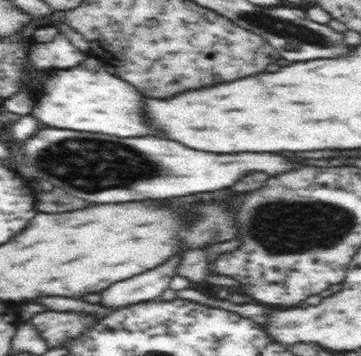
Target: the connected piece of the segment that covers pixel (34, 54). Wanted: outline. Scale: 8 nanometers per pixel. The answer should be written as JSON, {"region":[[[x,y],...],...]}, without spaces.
{"region":[[[59,32],[53,38],[52,41],[32,44],[30,52],[28,52],[28,66],[32,70],[44,70],[44,68],[56,69],[56,68],[72,68],[80,64],[82,60],[86,60],[86,56],[82,51],[76,49],[76,47],[67,39],[66,34]]]}

